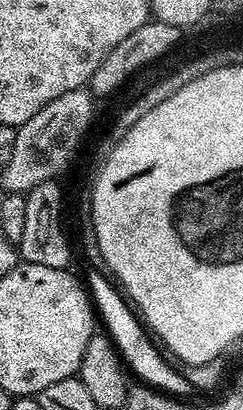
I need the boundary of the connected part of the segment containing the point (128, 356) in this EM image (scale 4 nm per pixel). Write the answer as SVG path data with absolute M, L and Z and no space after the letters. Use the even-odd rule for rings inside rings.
M103 271L100 272L92 272L89 274L88 280L86 279L86 288L90 293L91 299L94 301L94 308L98 313L99 319L101 316L101 318L104 319L105 326L108 327L105 328L107 335L111 336L112 343L116 345L125 365L127 365L131 371L133 368L133 370L144 379L141 381L143 381L145 385L155 386L160 390L168 390L168 387L185 387L187 389L190 384L189 377L184 374L179 376L179 374L164 361L165 353L158 347L153 333L142 323L141 317L138 315L135 307L125 299L121 289L117 287Z

